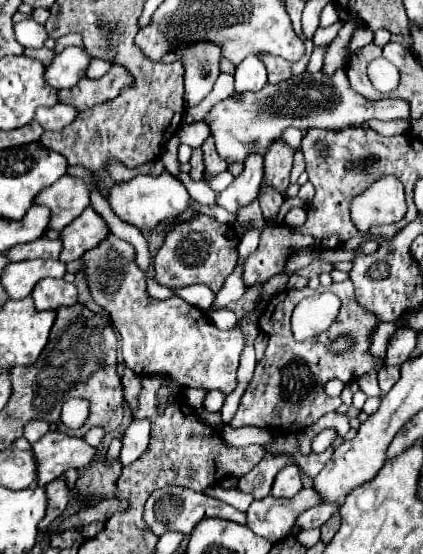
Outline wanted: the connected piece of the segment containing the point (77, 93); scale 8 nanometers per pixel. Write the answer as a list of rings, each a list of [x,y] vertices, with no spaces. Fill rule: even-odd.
[[[115,64],[105,76],[101,78],[83,78],[77,86],[69,90],[59,90],[59,102],[71,104],[77,110],[87,110],[93,108],[101,102],[113,100],[121,94],[123,88],[133,86],[133,78],[129,70],[121,64]]]

